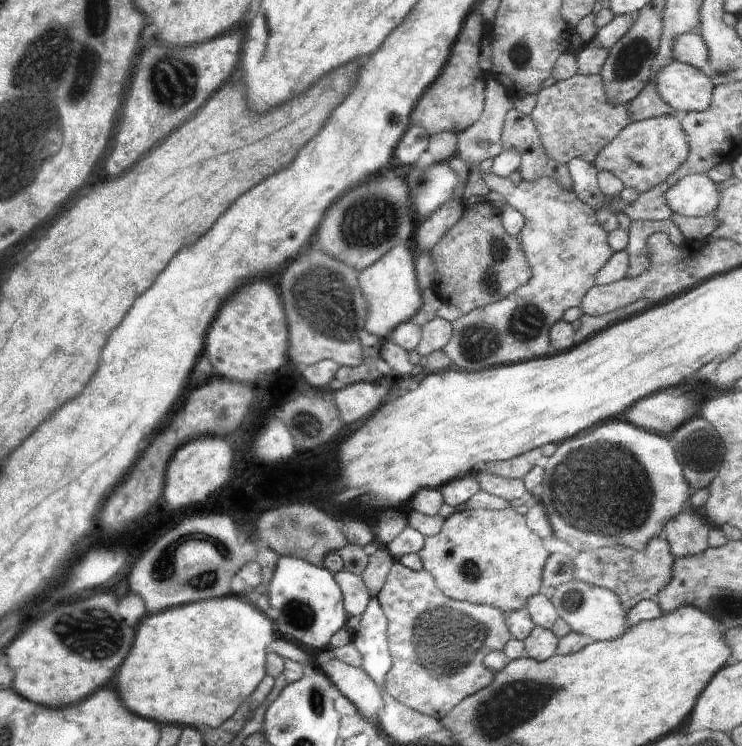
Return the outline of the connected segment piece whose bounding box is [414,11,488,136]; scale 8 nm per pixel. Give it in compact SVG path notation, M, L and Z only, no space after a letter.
M476 11L474 16L470 16L470 22L466 22L466 34L462 34L462 38L458 38L458 46L454 46L454 58L450 58L446 64L446 74L442 74L442 78L438 78L438 82L434 82L418 102L418 110L414 110L414 124L420 124L420 128L424 128L429 136L445 131L460 133L476 124L485 112L488 73L478 66L480 40L485 33L487 25Z

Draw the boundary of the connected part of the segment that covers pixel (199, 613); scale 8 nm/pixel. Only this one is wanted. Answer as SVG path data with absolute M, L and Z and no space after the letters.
M224 595L206 601L184 604L167 609L162 614L146 616L138 630L138 642L122 666L116 682L126 698L126 706L142 718L156 720L162 726L180 724L191 727L216 729L229 721L240 709L244 700L256 690L264 678L266 644L272 640L272 622L250 602L240 596Z

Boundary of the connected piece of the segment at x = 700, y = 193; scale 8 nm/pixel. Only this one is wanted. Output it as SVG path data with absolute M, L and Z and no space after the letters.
M706 175L682 178L666 194L673 213L688 217L706 217L714 214L720 202L719 186Z

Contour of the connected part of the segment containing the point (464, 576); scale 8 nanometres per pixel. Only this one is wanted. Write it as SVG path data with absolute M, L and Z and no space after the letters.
M507 507L501 510L491 510L491 509L467 509L461 508L452 514L448 519L443 523L442 531L436 536L426 537L425 544L422 550L418 552L417 555L420 558L420 561L423 563L423 568L429 572L430 575L436 580L438 588L441 590L441 594L444 594L446 597L457 599L458 601L470 602L473 604L484 604L492 606L497 610L505 612L506 615L514 613L515 611L525 609L528 606L528 601L538 595L540 588L542 588L542 568L544 567L544 562L548 562L548 552L544 550L542 546L542 540L536 532L530 530L528 526L528 520L525 519L525 516L520 515L514 511L513 508Z

